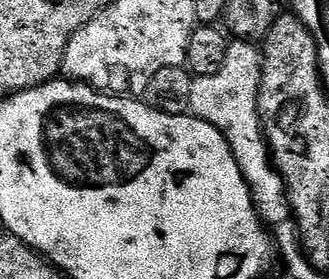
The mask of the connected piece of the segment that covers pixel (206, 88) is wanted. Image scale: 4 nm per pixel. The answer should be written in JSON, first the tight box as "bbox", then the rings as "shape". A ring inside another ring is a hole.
{"bbox":[188,40,293,231],"shape":[[[232,40],[227,46],[227,58],[225,58],[223,65],[215,75],[205,75],[204,77],[195,77],[191,82],[191,94],[189,95],[188,103],[190,105],[190,112],[194,116],[199,117],[203,121],[209,122],[213,127],[217,127],[223,132],[223,138],[231,145],[231,151],[235,156],[239,169],[243,173],[243,178],[247,180],[247,186],[251,188],[251,195],[255,199],[255,211],[259,214],[259,220],[263,222],[264,226],[270,227],[273,231],[281,231],[281,229],[275,229],[281,227],[283,223],[290,223],[293,219],[291,212],[291,200],[287,198],[287,183],[279,175],[278,169],[273,164],[272,154],[269,152],[269,146],[267,144],[267,138],[263,135],[263,125],[259,121],[259,79],[263,74],[263,67],[261,64],[261,53],[258,48],[255,49],[247,41],[235,41]]]}

